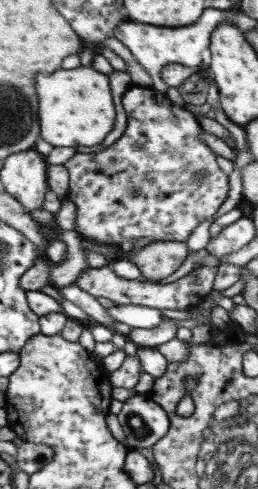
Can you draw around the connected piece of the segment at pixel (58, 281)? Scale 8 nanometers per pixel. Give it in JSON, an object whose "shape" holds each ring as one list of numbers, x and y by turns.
{"shape":[[75,230,62,232,60,241,67,246,65,259,60,264,51,263,49,266,49,281,56,288,75,284,78,275,89,267,81,240,82,236]]}

